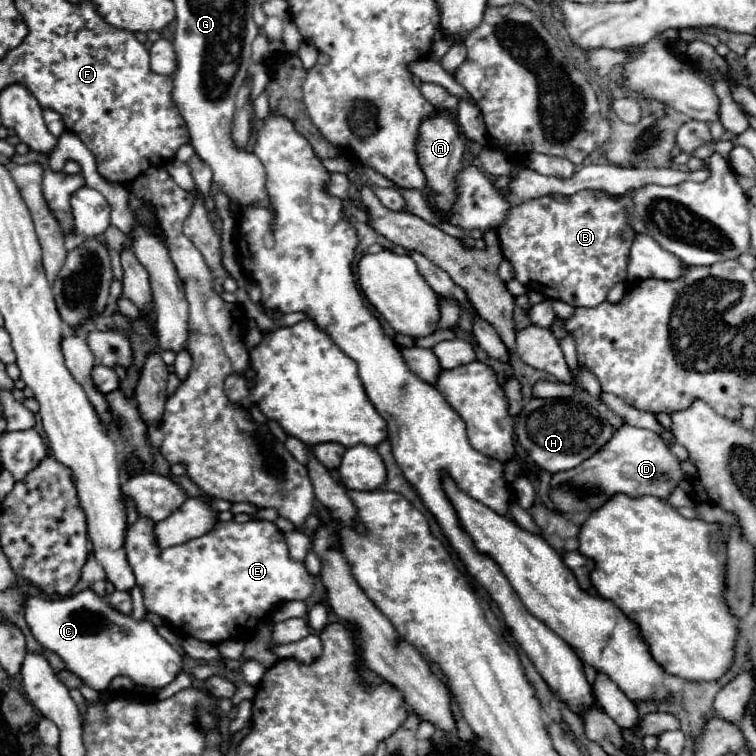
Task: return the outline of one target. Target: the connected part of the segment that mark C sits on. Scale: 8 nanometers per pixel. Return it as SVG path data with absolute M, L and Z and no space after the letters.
M91 589L67 599L29 597L25 601L25 619L33 637L45 649L57 653L71 673L97 691L105 691L117 675L133 679L135 685L159 689L169 685L183 667L181 653L157 633L153 623L135 621L115 611Z

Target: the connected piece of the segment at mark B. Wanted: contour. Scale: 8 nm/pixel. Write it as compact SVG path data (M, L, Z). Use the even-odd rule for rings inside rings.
M583 189L563 199L545 195L515 205L497 235L503 255L515 267L515 279L527 289L561 299L571 307L595 307L605 301L615 283L627 277L629 249L637 235L627 221L631 209L631 193L615 197Z

